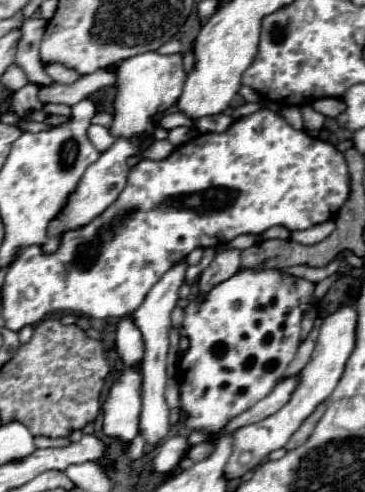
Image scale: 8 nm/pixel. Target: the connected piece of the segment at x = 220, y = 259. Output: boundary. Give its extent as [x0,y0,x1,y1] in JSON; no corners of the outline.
[200,249,240,293]

